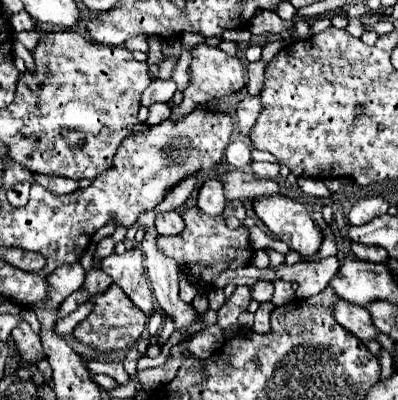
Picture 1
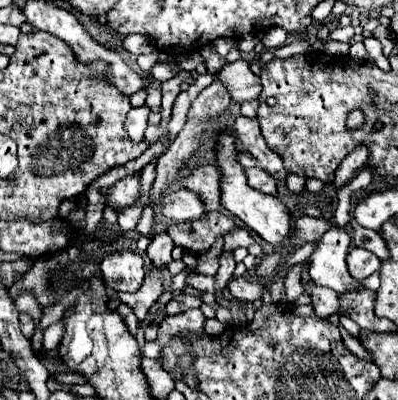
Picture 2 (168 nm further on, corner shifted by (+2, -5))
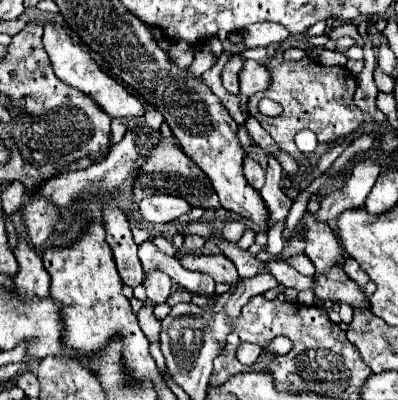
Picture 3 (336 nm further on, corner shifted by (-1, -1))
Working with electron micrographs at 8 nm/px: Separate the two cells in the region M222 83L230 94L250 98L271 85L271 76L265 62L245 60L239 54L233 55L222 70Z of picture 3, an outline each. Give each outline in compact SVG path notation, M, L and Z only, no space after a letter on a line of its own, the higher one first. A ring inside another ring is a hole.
M239 54L233 55L222 70L222 83L226 91L230 94L240 96L239 94L239 75L244 68L245 58Z
M245 60L239 75L239 94L247 99L255 93L261 93L271 85L271 76L265 62Z

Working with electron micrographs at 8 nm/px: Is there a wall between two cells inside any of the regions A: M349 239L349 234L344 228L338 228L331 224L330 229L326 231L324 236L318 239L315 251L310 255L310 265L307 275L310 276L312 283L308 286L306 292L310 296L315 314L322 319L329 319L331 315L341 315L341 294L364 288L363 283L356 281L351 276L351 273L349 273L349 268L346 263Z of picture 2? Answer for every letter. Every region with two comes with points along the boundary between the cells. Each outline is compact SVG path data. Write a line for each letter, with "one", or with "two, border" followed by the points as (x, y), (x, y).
A: two, border (311, 283), (330, 288), (339, 296)

